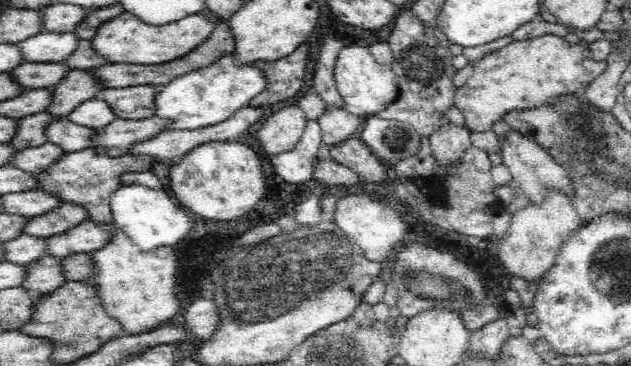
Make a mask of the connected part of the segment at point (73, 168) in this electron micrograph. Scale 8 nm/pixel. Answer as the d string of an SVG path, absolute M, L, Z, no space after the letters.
M94 146L72 153L66 153L58 161L40 173L33 174L37 183L37 189L47 191L55 195L61 201L85 207L90 217L89 220L98 224L111 223L112 210L109 206L109 199L122 186L120 176L123 173L135 171L150 171L152 162L160 162L162 159L153 159L147 155L124 154L120 157L110 157L102 147Z

